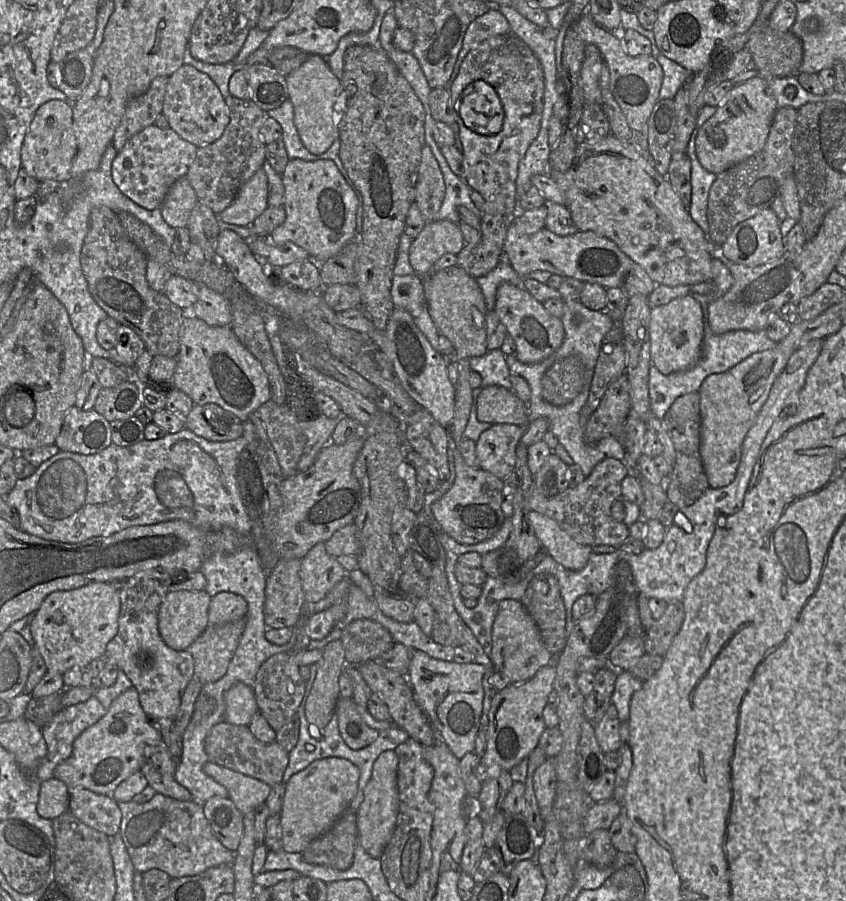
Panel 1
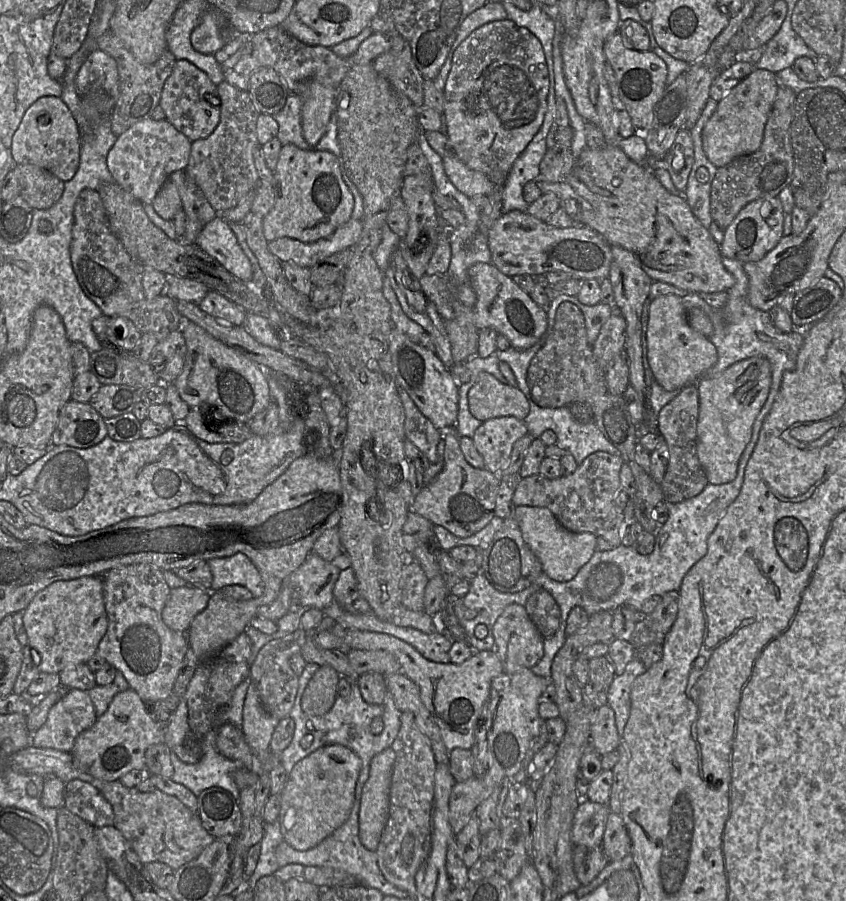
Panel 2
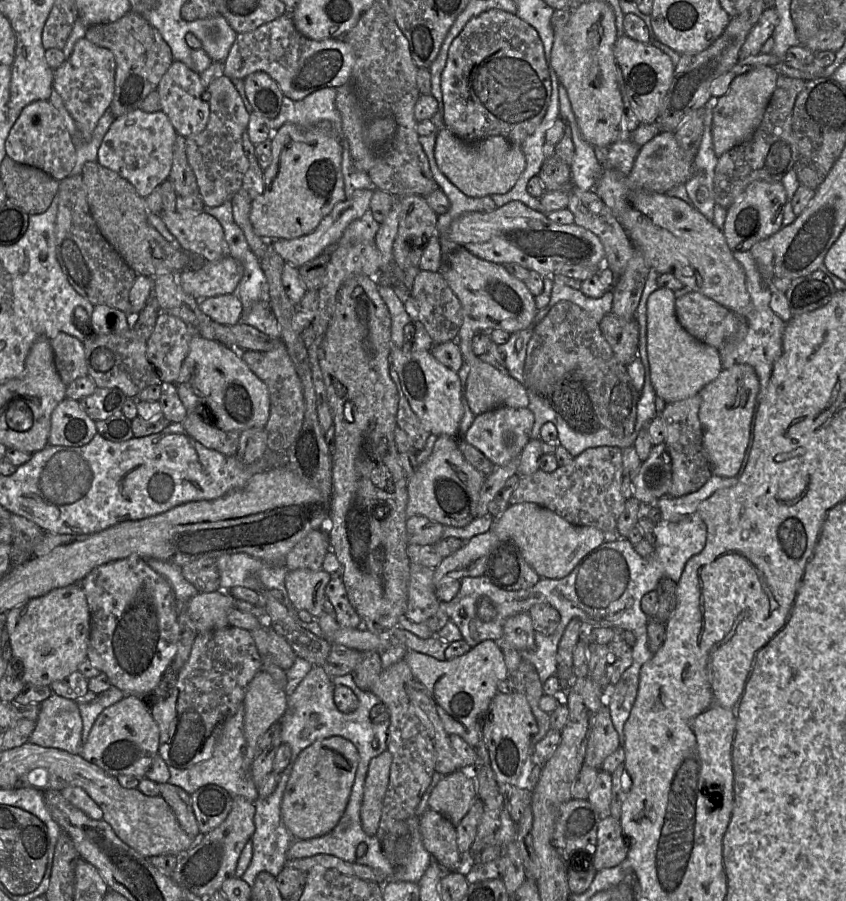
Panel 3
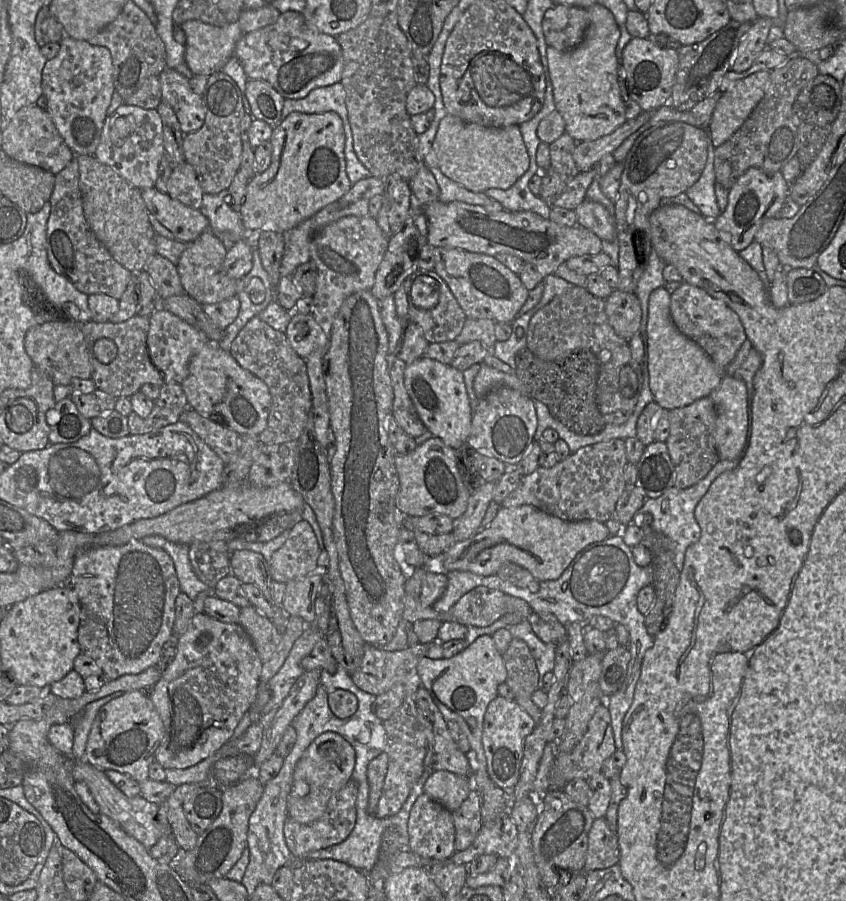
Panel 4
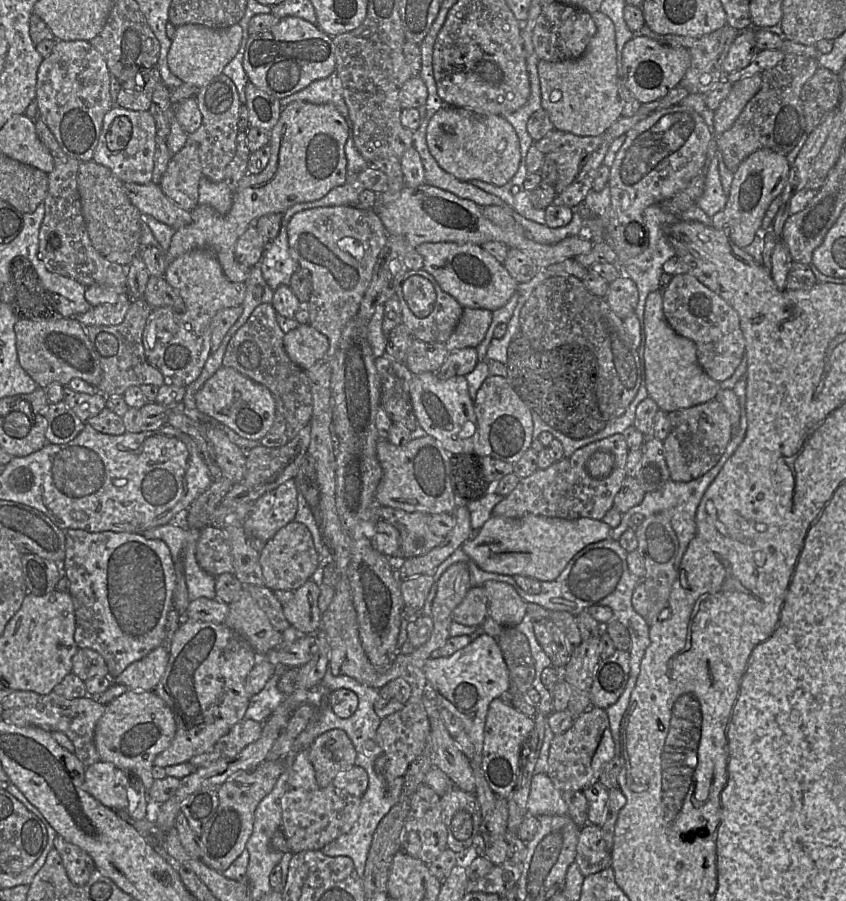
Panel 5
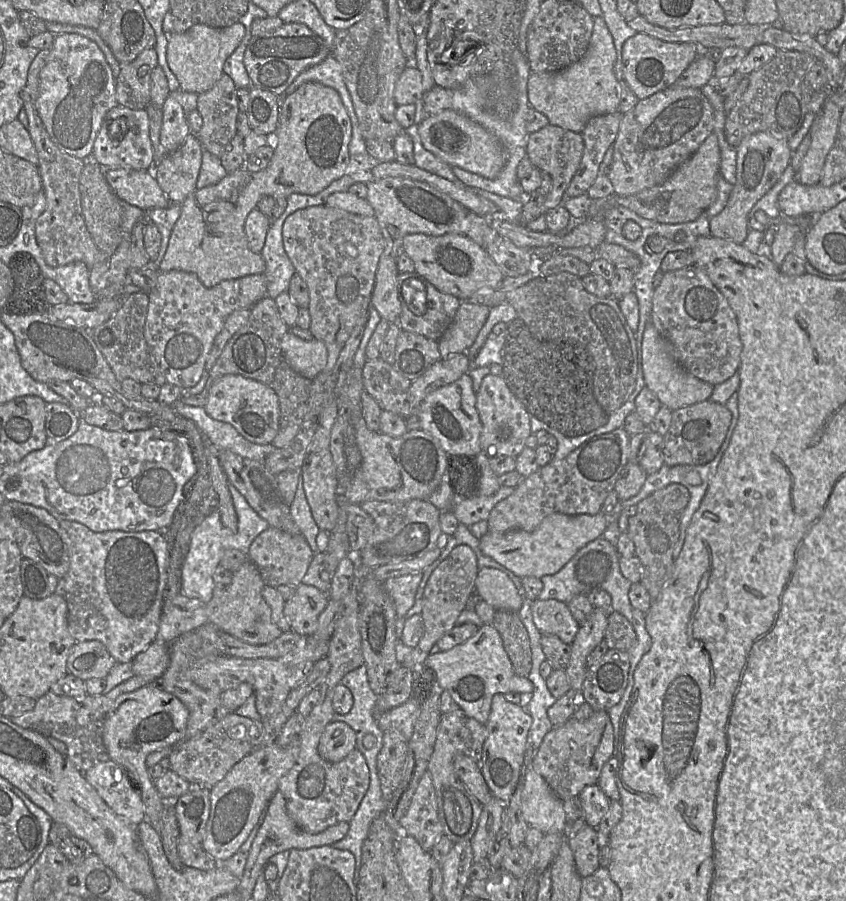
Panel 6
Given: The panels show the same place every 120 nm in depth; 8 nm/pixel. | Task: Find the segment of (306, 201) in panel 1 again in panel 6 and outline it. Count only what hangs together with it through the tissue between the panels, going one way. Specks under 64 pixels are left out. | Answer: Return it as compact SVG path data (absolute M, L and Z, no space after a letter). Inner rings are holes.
M306 82L286 96L279 107L279 119L272 134L274 154L270 163L261 171L238 169L218 183L195 189L181 204L180 216L173 226L166 252L158 265L159 272L182 270L197 275L205 287L212 287L229 279L251 274L263 274L265 262L260 254L248 247L245 221L264 196L285 197L293 193L316 195L339 179L350 161L348 146L351 140L351 122L338 92L318 82Z

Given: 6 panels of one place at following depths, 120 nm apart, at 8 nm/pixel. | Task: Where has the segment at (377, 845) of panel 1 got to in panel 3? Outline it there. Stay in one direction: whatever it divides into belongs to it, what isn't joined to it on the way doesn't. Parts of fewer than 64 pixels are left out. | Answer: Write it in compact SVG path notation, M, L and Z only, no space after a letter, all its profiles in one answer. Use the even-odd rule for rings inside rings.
M387 750L371 759L369 763L360 808L362 828L369 836L375 836L378 831L391 763L392 755Z

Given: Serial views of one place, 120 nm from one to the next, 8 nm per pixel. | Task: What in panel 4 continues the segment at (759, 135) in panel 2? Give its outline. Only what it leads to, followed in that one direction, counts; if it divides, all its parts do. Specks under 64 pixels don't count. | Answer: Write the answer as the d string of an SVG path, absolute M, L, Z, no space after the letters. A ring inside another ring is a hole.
M758 71L734 81L721 93L708 127L715 148L727 141L746 121L764 97L769 78L770 71Z

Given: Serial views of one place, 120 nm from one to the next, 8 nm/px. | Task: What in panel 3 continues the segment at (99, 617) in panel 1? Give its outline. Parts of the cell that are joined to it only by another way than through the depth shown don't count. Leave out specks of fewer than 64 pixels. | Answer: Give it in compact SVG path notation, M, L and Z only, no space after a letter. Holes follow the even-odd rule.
M80 583L56 588L9 610L5 628L12 655L23 664L24 682L50 686L78 670L80 663L87 658L90 612L86 595Z

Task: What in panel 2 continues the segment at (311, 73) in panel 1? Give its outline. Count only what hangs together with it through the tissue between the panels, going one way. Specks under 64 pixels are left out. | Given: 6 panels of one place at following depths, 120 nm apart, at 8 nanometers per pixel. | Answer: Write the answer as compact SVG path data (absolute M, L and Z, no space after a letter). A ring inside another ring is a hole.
M307 79L295 84L295 91L291 94L297 94L302 98L301 126L305 141L311 146L316 146L328 127L333 115L333 107L337 87L332 85L323 85L314 79Z

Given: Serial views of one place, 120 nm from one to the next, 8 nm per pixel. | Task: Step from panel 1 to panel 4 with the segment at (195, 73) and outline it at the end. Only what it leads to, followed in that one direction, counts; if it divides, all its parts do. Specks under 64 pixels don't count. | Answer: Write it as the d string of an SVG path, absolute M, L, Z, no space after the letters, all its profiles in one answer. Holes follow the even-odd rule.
M166 68L160 75L162 101L173 109L184 134L200 129L205 108L200 94L191 89L189 79L174 69Z

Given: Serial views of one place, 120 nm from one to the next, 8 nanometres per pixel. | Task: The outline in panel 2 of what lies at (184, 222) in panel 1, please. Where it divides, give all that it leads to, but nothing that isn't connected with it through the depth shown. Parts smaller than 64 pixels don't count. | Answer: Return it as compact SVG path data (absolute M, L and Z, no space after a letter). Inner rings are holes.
M175 171L167 178L153 199L151 205L161 218L171 221L175 214L182 209L179 192L186 177L185 171Z

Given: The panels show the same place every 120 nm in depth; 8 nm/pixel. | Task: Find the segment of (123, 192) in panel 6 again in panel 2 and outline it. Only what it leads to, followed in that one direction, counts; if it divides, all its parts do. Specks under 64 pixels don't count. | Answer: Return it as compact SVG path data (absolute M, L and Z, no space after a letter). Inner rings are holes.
M221 216L215 217L202 227L194 244L216 259L236 278L244 282L251 281L251 263L238 244L229 223Z

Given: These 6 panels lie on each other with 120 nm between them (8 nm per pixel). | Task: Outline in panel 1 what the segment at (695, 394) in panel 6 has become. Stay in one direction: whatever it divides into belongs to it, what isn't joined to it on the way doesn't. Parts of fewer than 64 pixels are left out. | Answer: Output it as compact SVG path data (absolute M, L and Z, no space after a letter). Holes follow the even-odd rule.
M691 296L673 299L668 304L651 309L650 315L651 364L662 374L685 371L695 366L701 358L704 339L704 318L701 304Z

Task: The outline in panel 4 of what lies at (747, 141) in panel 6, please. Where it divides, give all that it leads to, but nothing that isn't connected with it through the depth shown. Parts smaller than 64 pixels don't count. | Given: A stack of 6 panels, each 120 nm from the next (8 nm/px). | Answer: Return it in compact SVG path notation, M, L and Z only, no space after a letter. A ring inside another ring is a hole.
M751 167L741 175L729 190L729 200L725 211L714 220L715 227L728 239L731 247L740 252L748 247L762 224L778 217L786 198L790 195L790 184L781 171L766 173L759 168Z

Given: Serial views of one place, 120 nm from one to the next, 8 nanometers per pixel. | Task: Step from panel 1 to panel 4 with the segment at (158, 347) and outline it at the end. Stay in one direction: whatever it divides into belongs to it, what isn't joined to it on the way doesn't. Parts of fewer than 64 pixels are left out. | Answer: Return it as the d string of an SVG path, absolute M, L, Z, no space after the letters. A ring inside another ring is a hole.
M77 157L55 175L49 203L51 211L46 227L46 249L52 268L86 295L106 294L119 300L132 281L133 273L111 256L86 222L79 188Z

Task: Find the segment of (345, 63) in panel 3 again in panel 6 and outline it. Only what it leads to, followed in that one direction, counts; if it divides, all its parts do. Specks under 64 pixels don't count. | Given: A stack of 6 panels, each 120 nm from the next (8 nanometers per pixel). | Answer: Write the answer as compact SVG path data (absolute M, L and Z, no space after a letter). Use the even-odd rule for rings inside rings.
M283 23L268 33L252 35L244 53L244 66L251 80L251 85L283 94L295 78L304 70L322 62L331 48L309 27L302 23Z

